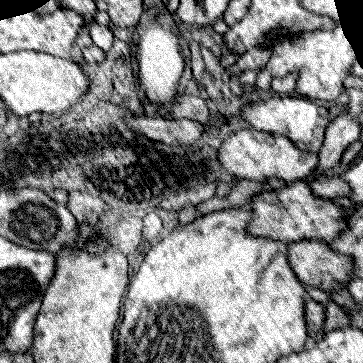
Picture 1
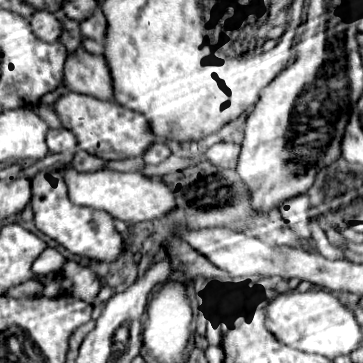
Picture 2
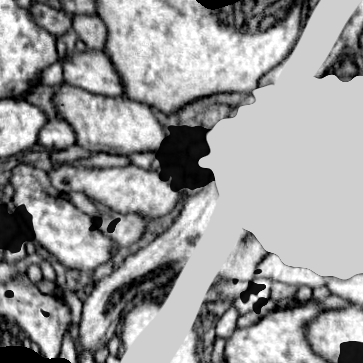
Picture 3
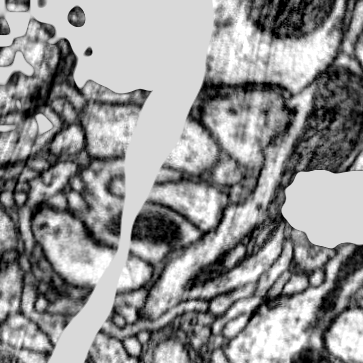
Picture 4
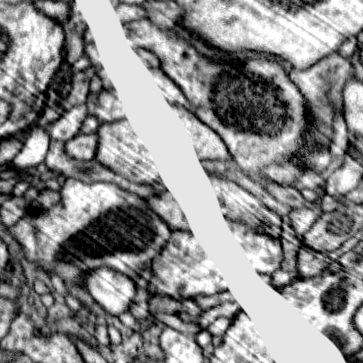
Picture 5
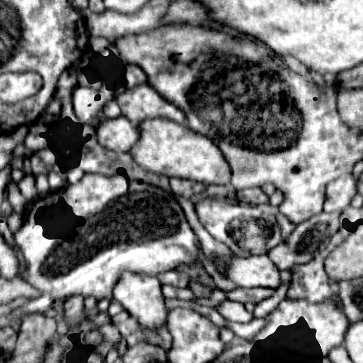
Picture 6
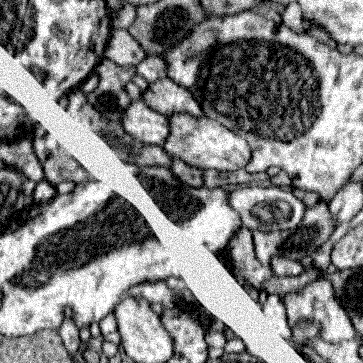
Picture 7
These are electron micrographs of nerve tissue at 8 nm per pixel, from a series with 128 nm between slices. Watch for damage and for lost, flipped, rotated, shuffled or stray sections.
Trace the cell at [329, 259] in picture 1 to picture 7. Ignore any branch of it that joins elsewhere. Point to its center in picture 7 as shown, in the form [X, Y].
[168, 97]

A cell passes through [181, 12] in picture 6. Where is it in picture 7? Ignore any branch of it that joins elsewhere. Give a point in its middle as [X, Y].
[220, 2]

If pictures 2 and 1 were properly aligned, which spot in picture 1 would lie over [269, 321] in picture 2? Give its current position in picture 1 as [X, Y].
[57, 70]

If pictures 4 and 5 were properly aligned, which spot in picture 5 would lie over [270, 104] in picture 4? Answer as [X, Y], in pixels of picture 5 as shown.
[257, 97]

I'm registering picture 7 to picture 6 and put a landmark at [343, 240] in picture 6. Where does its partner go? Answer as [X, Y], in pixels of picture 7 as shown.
[354, 231]

